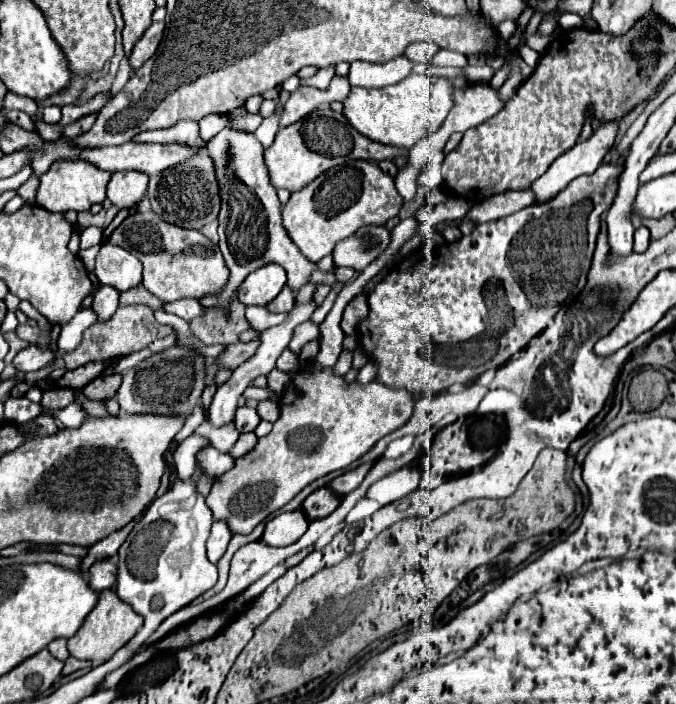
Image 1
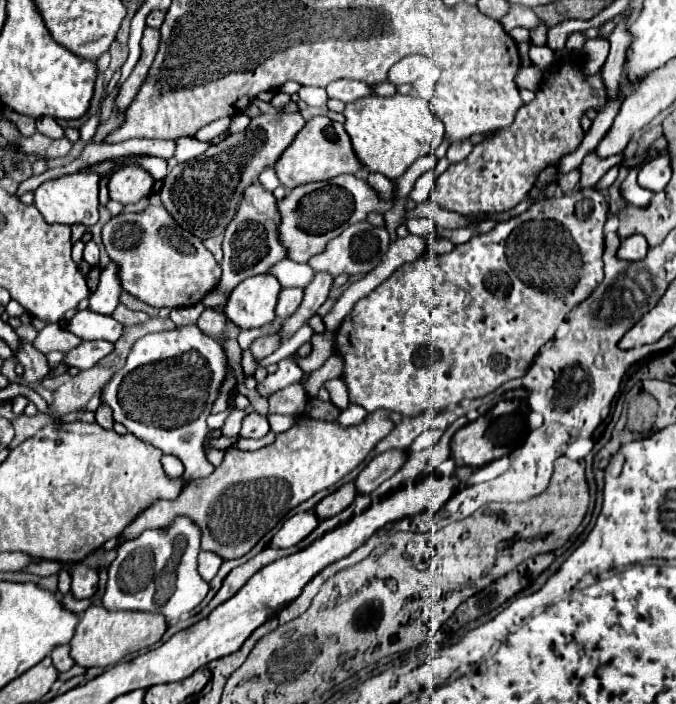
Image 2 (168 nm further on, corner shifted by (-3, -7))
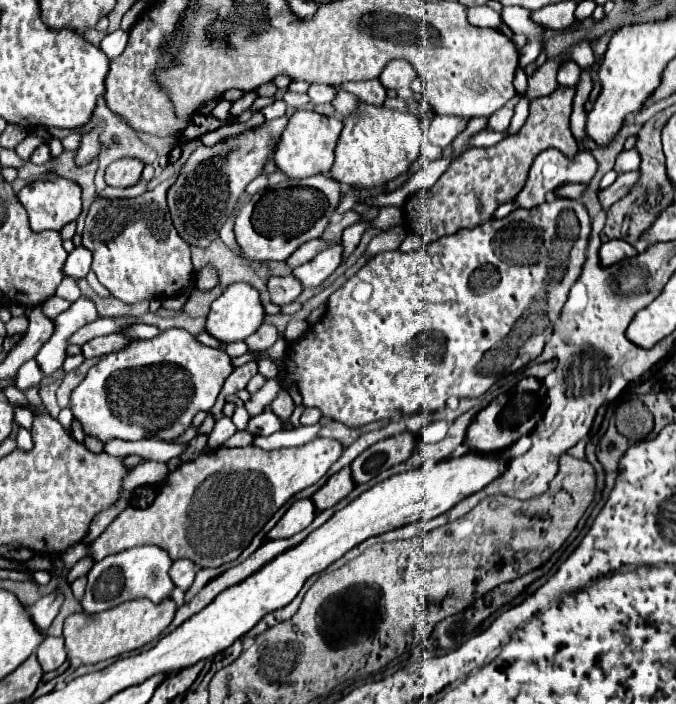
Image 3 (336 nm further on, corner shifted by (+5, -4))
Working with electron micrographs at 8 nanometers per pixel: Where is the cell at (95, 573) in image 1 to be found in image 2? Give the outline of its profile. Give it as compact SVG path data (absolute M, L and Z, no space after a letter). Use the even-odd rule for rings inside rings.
M74 563L70 567L70 575L72 575L70 591L72 591L74 599L90 599L96 593L98 573L94 569L86 567L84 563Z

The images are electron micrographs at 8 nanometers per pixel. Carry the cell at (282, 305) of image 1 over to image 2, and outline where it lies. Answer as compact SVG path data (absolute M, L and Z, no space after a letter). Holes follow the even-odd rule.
M286 287L280 291L278 295L278 307L276 307L276 315L278 317L290 317L302 303L302 297L304 297L304 291L298 289L298 287Z

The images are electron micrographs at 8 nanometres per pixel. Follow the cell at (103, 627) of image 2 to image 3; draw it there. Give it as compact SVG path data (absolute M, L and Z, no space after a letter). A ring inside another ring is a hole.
M140 598L140 600L124 602L116 608L98 614L88 614L88 612L72 614L64 622L68 658L70 660L80 658L84 664L98 664L102 660L142 648L144 644L152 642L156 636L162 634L162 630L172 622L174 612L176 612L174 600L164 600L162 604L154 604L148 598Z

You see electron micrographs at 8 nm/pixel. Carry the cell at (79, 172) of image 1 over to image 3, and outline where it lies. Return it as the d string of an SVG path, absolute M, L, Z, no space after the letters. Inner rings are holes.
M62 176L26 184L18 192L18 200L24 204L34 232L62 228L82 212L82 188Z

